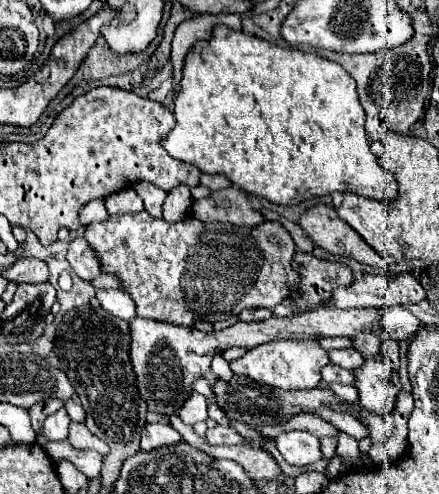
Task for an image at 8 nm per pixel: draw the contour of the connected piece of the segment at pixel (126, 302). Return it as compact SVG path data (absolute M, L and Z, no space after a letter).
M98 289L96 297L100 305L114 317L120 317L124 321L132 321L136 317L136 305L124 289Z

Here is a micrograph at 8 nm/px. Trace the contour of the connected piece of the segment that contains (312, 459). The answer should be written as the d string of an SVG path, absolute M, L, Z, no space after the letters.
M288 431L288 433L280 433L274 441L276 441L276 449L290 465L306 467L322 459L320 439L312 433Z

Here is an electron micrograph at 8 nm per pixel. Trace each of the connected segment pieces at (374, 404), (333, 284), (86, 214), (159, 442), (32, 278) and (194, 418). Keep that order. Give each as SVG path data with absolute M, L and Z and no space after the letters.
M378 355L364 357L364 365L360 365L354 371L354 375L354 387L358 389L360 407L378 413L384 419L390 417L398 389L390 379L388 365L384 365L384 361Z
M296 251L292 259L292 267L300 273L300 297L292 297L294 305L300 311L314 309L326 301L330 301L330 293L338 287L350 285L352 269L344 263L330 261L330 259L320 259L314 257L312 253Z
M96 199L96 201L90 201L88 205L84 205L82 213L80 213L80 223L82 225L90 225L94 221L106 221L108 219L108 211L106 211L106 205L102 199Z
M148 423L144 433L142 433L142 439L140 439L140 449L152 451L152 449L158 449L158 447L164 447L164 445L174 445L180 439L182 439L180 433L176 429L172 429L172 425Z
M24 257L18 259L10 269L6 269L2 275L8 281L16 281L16 283L46 283L48 281L48 263L42 259L34 259L34 257Z
M192 391L188 401L184 401L182 409L180 409L180 419L186 423L186 425L196 425L200 421L206 421L208 419L208 413L206 413L206 397Z

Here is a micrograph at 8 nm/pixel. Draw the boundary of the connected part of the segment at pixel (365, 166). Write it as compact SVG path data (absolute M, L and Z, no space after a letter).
M214 25L212 35L208 41L196 41L194 47L190 49L186 61L184 61L184 73L182 73L182 81L180 81L180 89L176 91L174 97L174 117L176 117L176 125L170 129L170 133L162 139L162 147L172 153L174 159L192 163L196 167L202 169L202 173L222 173L226 175L232 185L240 187L242 191L256 195L256 197L264 197L272 203L280 203L280 205L296 205L304 199L310 197L322 197L334 191L352 191L370 199L378 199L378 201L388 201L392 203L392 199L396 199L396 177L390 175L380 163L378 157L370 151L370 139L364 131L364 109L360 105L358 99L358 91L356 91L356 83L352 81L352 77L334 61L322 59L318 55L312 53L304 53L298 49L284 49L278 47L266 39L260 39L252 33L246 31L234 31L226 25Z

